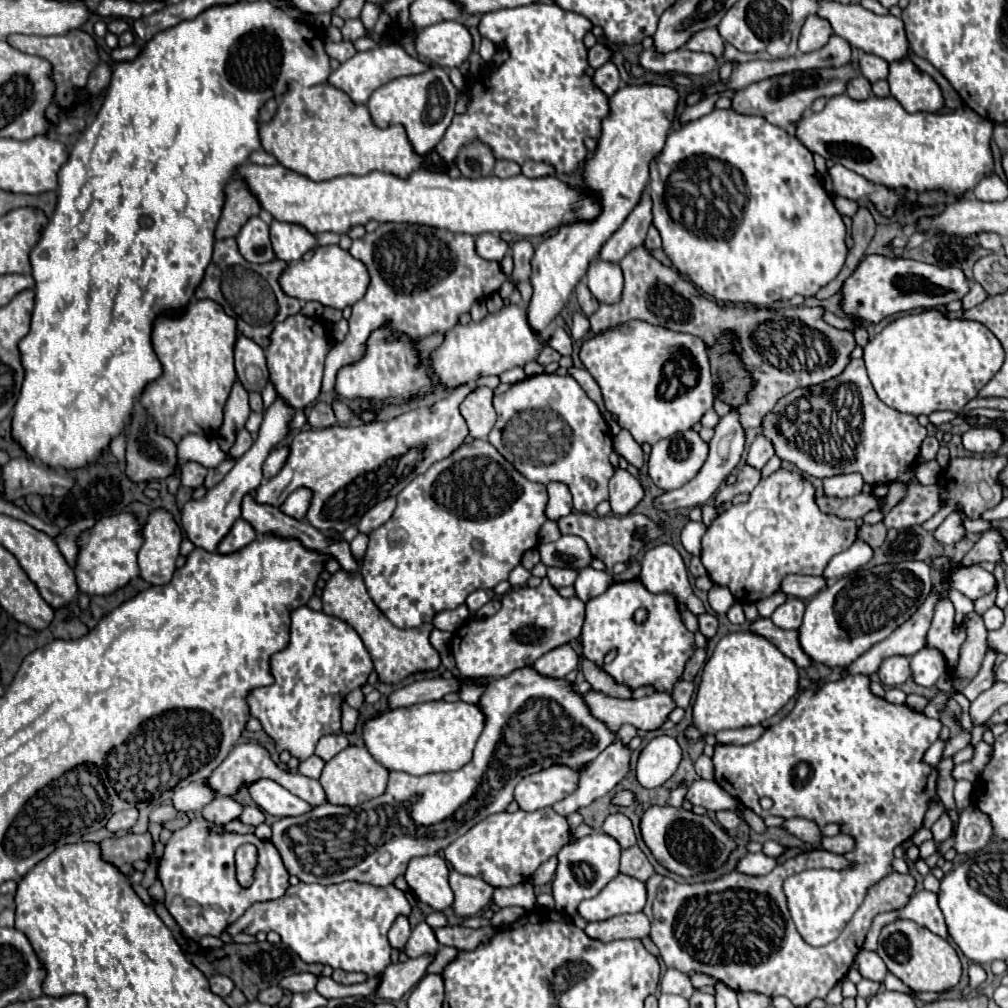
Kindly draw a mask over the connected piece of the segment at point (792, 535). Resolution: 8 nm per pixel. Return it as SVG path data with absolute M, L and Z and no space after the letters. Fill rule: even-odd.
M778 469L770 477L762 479L756 489L750 495L748 503L732 505L724 513L720 513L710 527L706 529L702 537L702 563L710 575L710 579L718 585L726 585L738 599L738 603L756 603L758 599L770 597L780 589L780 581L788 573L798 573L798 575L822 575L824 567L828 561L840 553L846 551L858 537L858 525L850 519L840 519L834 515L824 515L818 509L816 503L816 489L810 481L806 481L802 475ZM750 513L760 513L758 515L758 531L748 531L746 529L746 519Z

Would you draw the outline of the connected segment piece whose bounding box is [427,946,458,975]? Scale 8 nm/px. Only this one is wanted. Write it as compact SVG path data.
M443 946L434 957L434 960L429 965L427 973L436 973L442 975L444 967L456 957L458 951L454 947Z

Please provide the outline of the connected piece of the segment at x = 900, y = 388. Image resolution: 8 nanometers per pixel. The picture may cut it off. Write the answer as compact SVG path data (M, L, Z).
M930 309L916 315L906 315L884 327L866 347L864 363L868 377L874 385L878 397L902 413L910 415L930 415L932 411L960 411L978 391L1000 371L1004 363L1004 351L1000 341L978 321L946 319L942 313Z

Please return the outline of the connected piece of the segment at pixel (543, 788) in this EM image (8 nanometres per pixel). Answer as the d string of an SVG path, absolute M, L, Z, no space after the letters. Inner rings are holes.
M550 767L524 777L514 791L514 799L522 811L538 811L552 807L576 789L578 773L570 767Z

